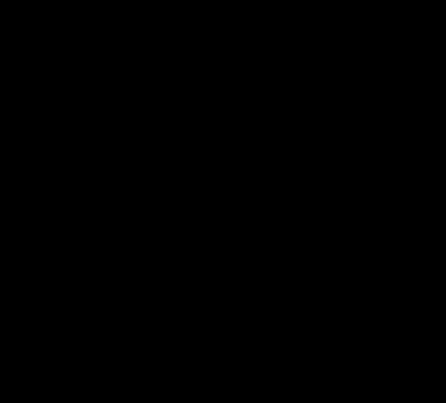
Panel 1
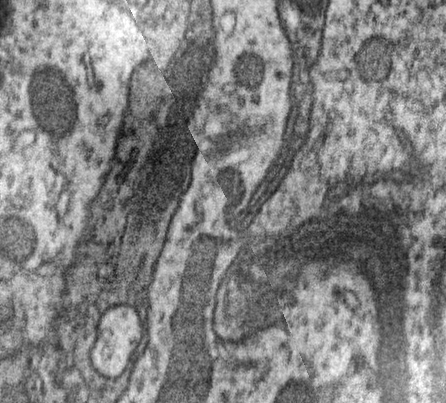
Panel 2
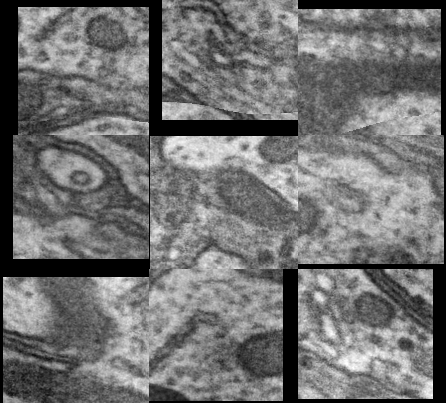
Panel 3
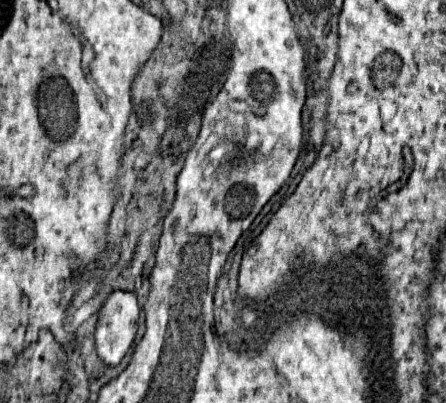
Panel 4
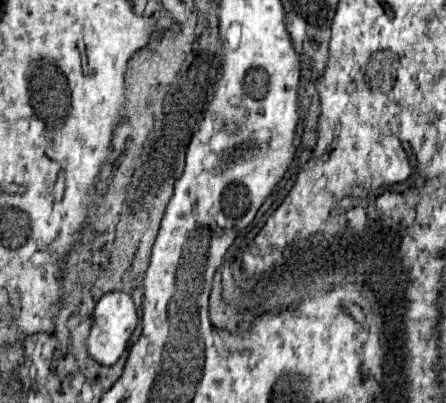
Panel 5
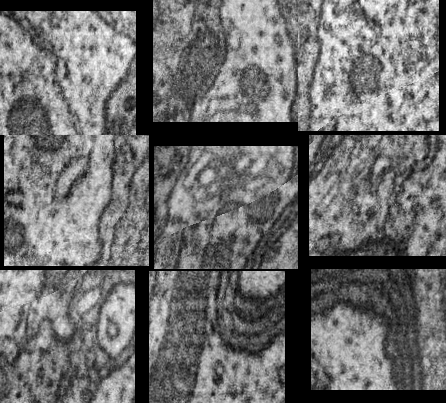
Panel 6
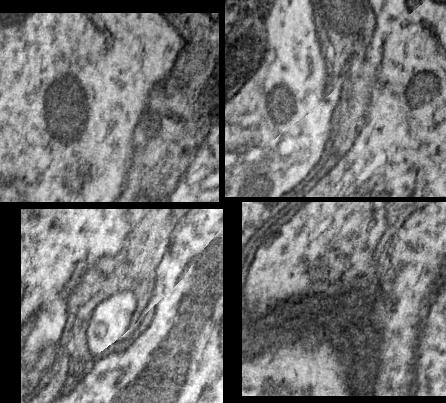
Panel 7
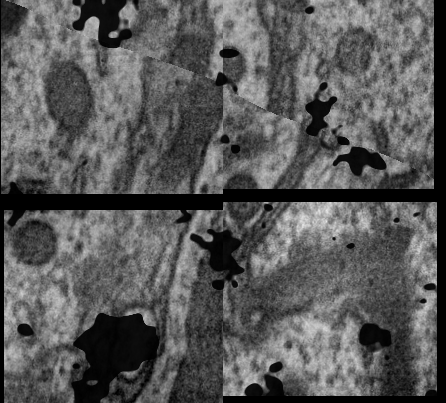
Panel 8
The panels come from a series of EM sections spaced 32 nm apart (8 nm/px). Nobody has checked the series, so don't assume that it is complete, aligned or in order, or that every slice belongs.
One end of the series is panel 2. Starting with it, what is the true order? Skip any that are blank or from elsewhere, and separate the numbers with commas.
2, 5, 8, 4, 6, 3, 7

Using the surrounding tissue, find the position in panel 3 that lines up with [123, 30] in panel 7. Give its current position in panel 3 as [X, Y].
[190, 303]

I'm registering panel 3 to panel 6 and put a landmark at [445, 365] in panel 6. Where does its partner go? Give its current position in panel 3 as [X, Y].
[403, 33]

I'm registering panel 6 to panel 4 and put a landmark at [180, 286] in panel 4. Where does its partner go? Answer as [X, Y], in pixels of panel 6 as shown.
[182, 280]

